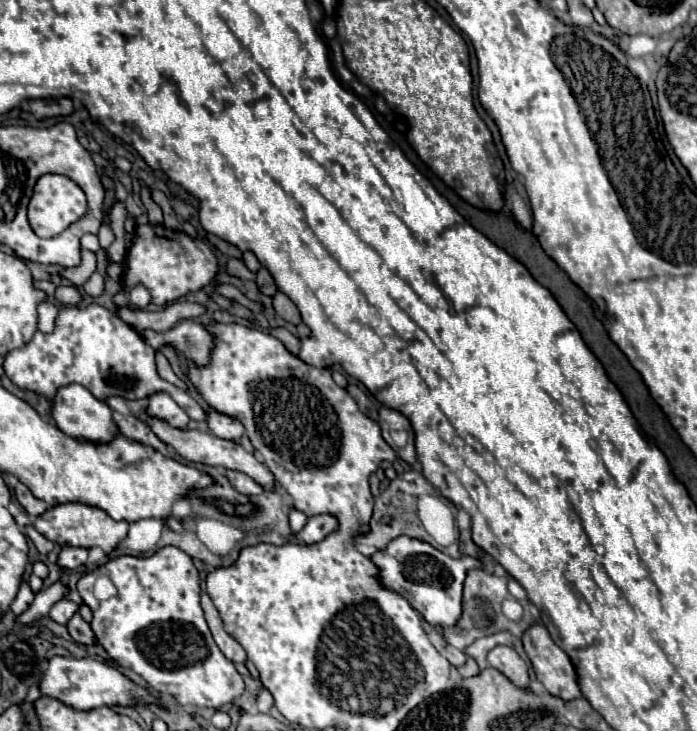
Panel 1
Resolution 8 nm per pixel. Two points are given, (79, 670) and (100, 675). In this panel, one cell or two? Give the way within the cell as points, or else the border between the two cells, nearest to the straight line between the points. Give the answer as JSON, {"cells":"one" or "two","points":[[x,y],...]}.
{"cells":"one","points":[[95,667]]}

